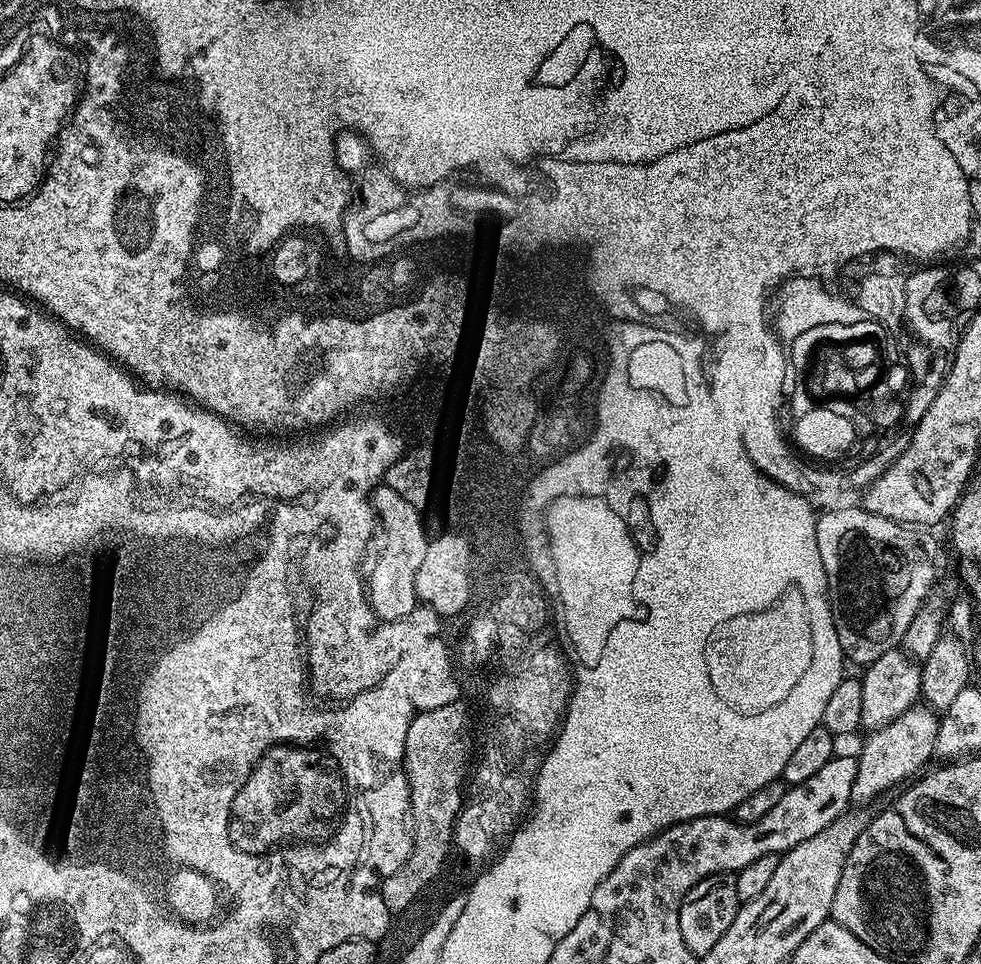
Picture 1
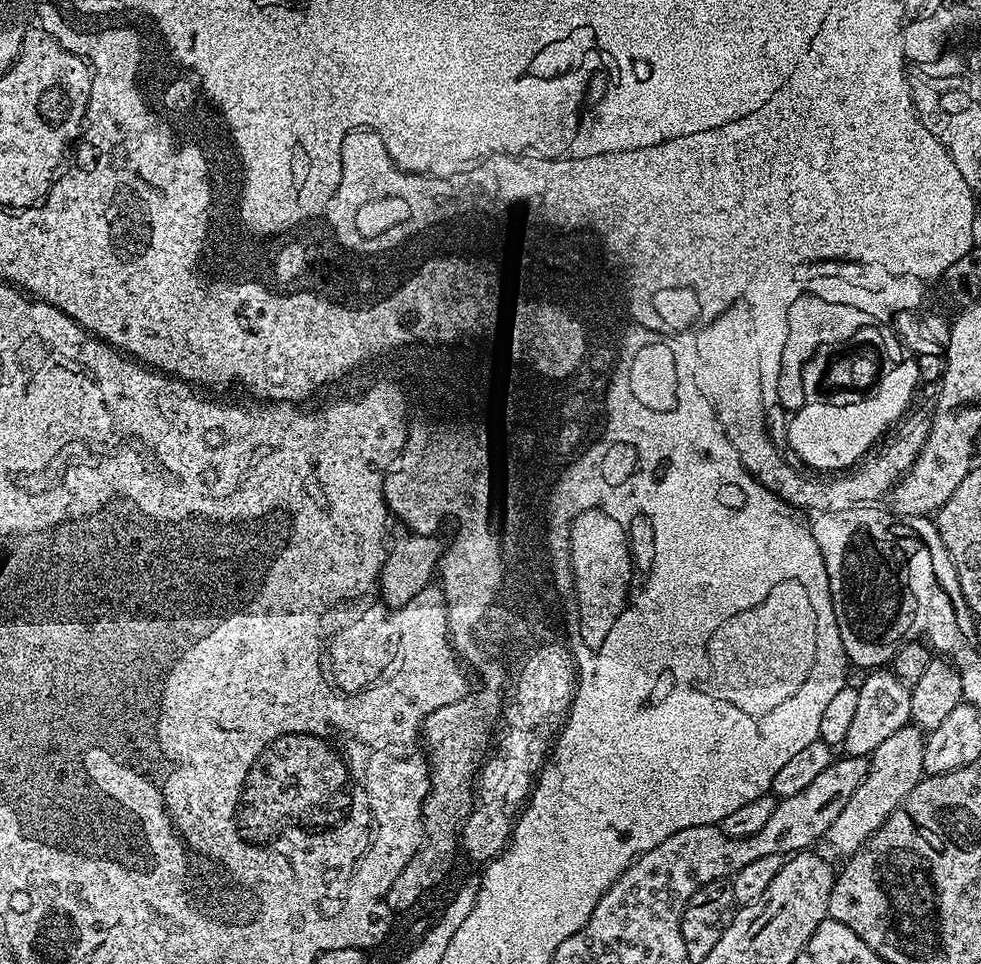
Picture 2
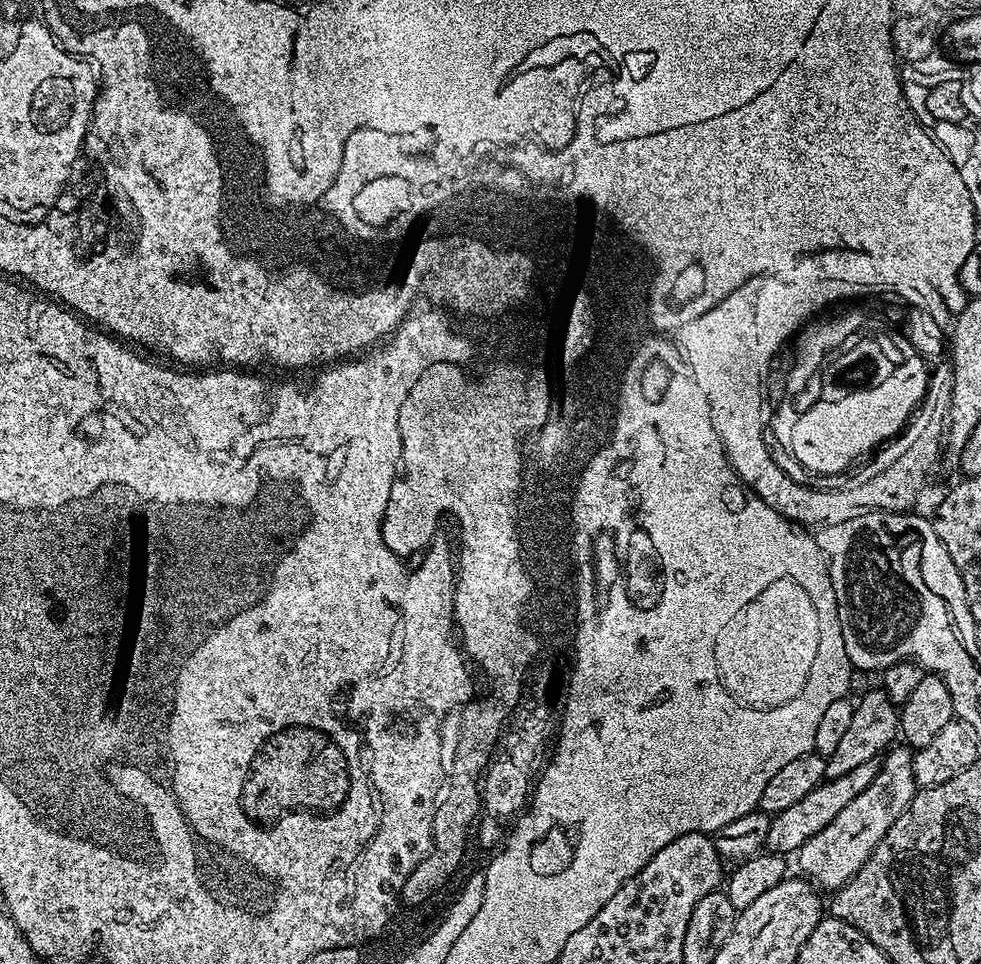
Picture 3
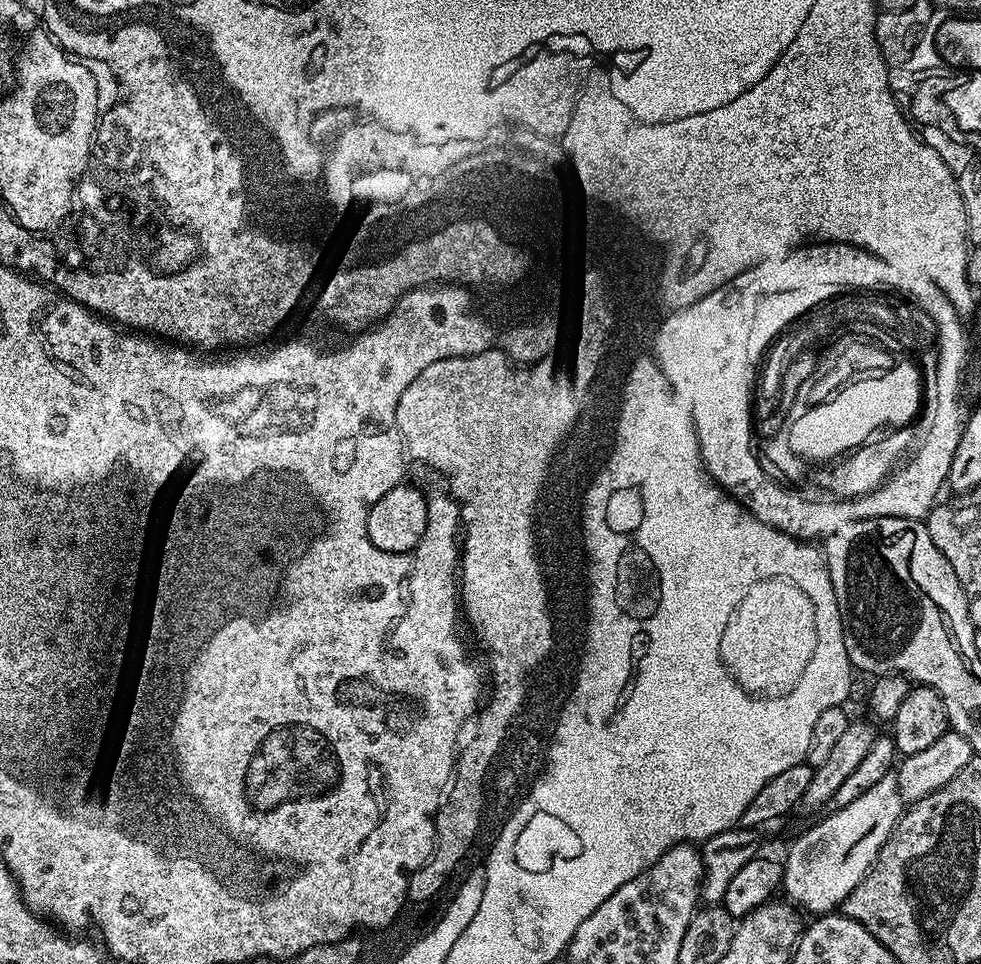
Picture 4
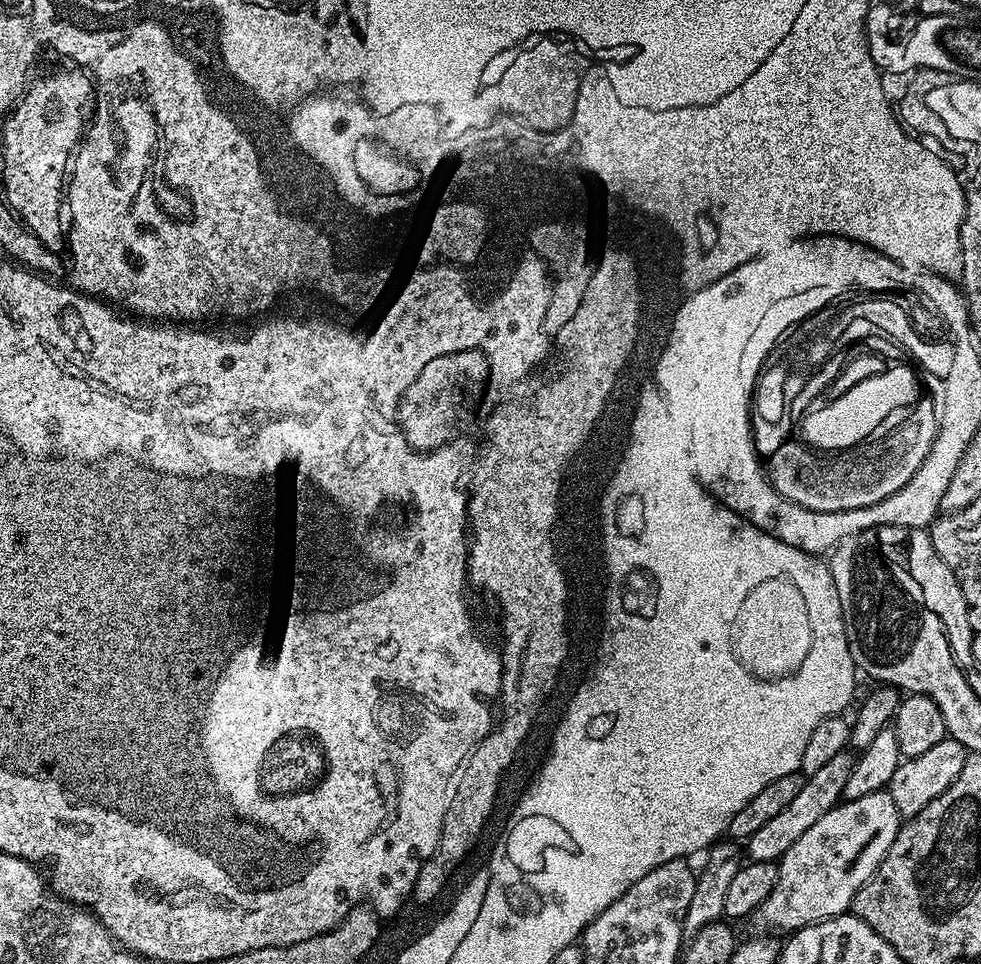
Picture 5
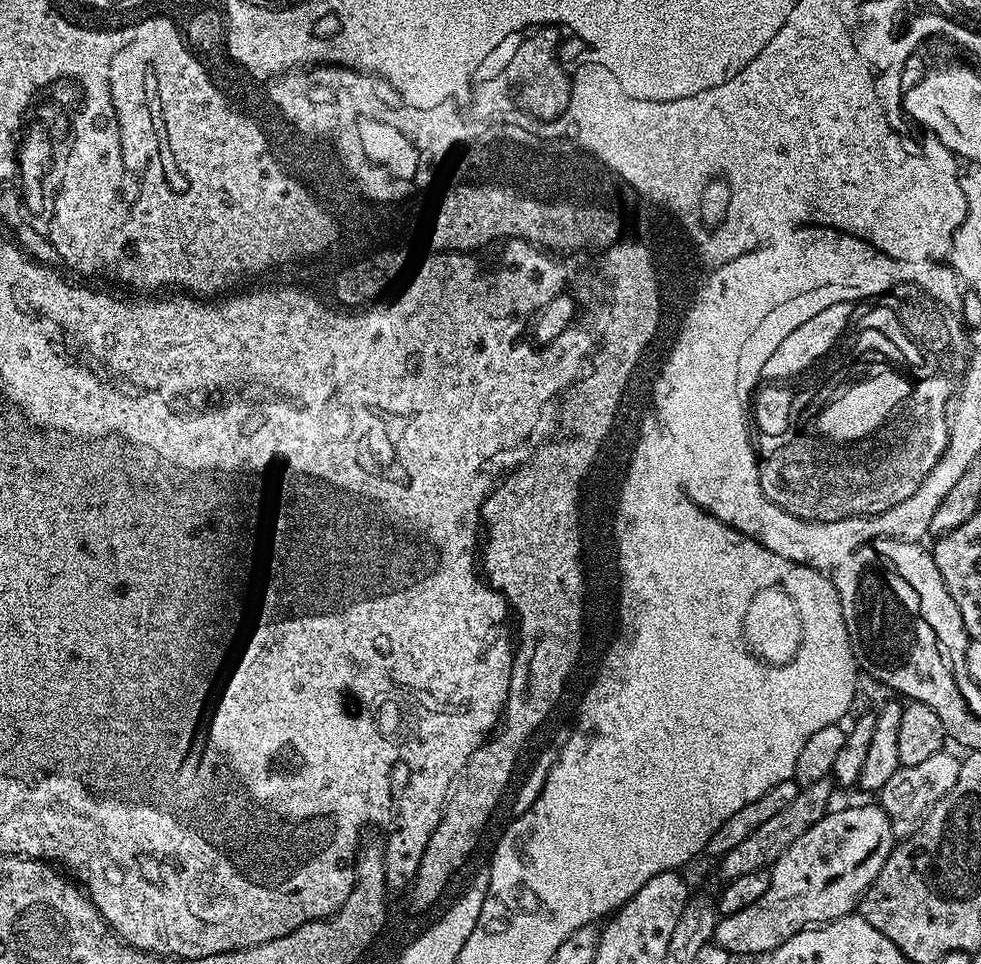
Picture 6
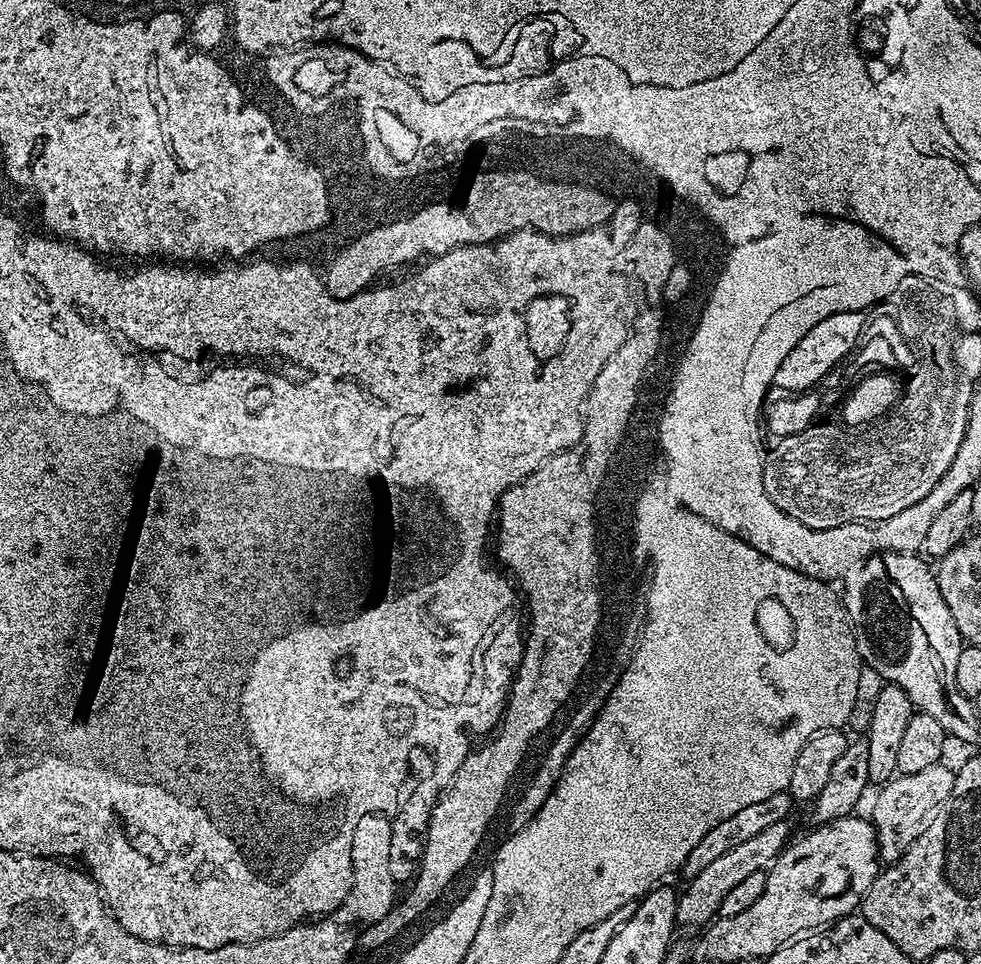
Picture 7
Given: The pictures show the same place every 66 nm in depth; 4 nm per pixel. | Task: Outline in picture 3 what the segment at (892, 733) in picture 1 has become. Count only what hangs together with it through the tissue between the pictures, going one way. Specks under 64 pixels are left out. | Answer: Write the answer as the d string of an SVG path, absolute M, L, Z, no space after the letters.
M907 746L896 747L889 747L883 753L874 782L870 782L870 786L866 786L866 790L862 790L862 794L858 794L858 798L854 798L850 806L846 806L846 810L840 811L838 818L834 818L830 826L814 834L814 838L810 838L800 847L798 859L801 870L805 872L801 873L817 889L835 890L842 887L850 878L854 878L854 874L858 874L866 858L870 858L874 846L882 842L886 830L894 826L894 822L915 798L918 785L912 765L913 749Z

